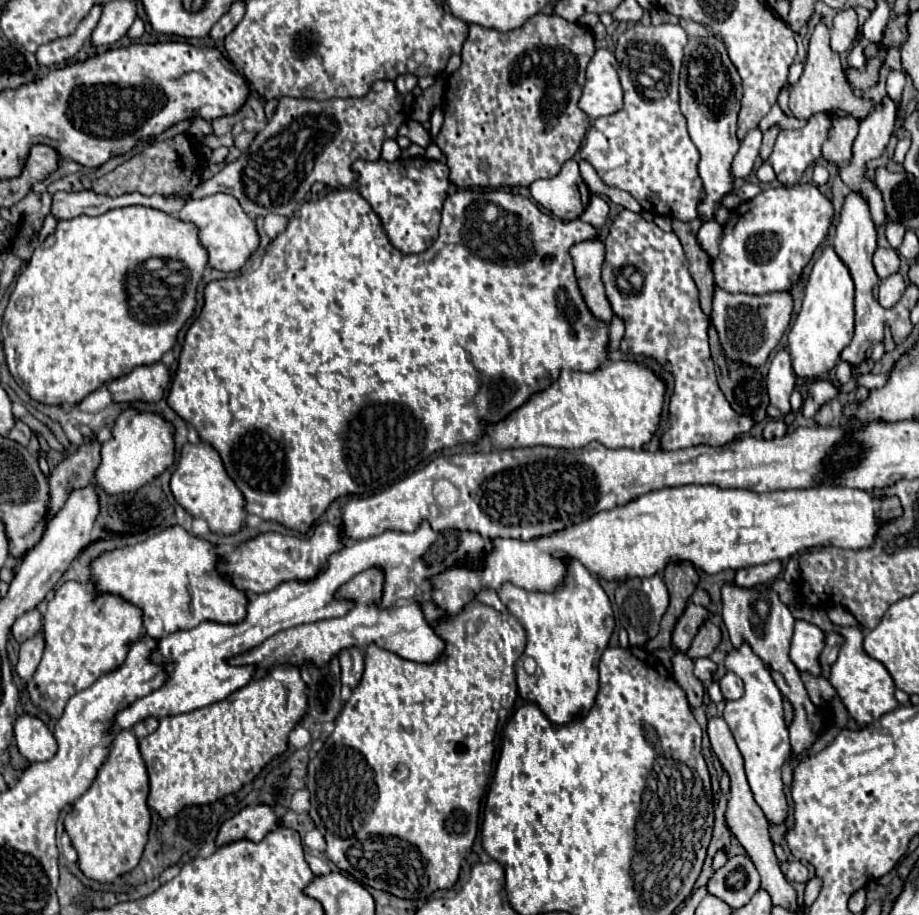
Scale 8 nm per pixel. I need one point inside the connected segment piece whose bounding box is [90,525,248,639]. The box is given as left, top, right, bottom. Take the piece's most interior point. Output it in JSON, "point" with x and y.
{"point":[171,577]}

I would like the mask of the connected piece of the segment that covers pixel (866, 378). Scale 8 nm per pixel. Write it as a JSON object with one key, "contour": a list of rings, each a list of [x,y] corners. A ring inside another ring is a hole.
{"contour":[[[868,373],[868,375],[862,375],[858,379],[858,385],[864,385],[868,389],[880,389],[880,387],[884,387],[888,383],[888,377],[890,377],[890,373],[880,373],[880,375]]]}

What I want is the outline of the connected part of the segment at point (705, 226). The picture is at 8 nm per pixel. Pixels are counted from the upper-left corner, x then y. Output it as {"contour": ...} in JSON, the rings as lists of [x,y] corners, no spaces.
{"contour":[[[706,221],[702,223],[702,227],[696,233],[696,241],[698,245],[706,251],[706,255],[710,257],[710,265],[712,261],[718,257],[718,245],[720,245],[720,237],[722,237],[722,227],[716,225],[716,221]]]}

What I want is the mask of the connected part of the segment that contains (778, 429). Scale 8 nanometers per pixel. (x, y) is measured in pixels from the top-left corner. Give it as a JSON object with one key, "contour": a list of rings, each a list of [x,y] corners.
{"contour":[[[768,421],[764,427],[764,439],[772,439],[772,437],[784,437],[786,435],[786,423],[784,421]]]}

